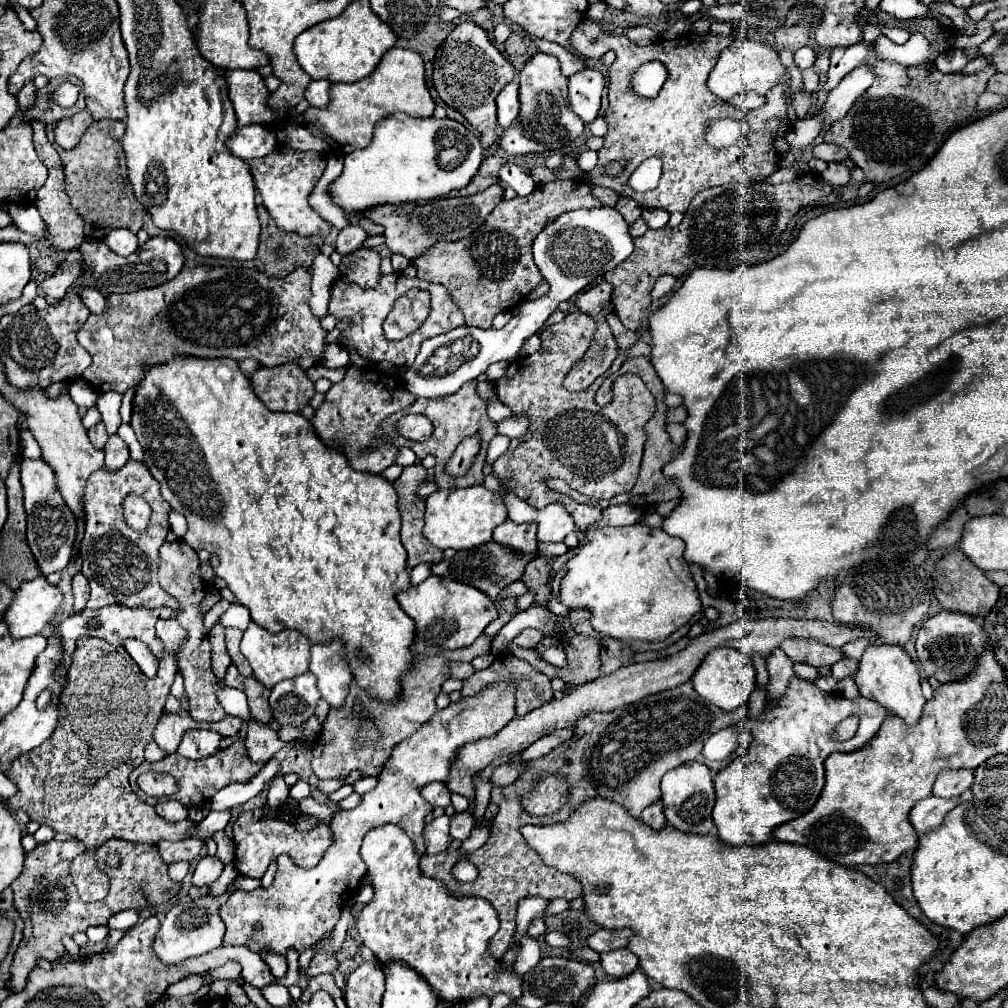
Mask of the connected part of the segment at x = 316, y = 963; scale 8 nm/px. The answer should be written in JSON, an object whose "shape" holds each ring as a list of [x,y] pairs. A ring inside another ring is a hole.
{"shape":[[[318,952],[314,958],[312,958],[312,962],[310,962],[310,966],[302,972],[302,970],[298,970],[298,986],[300,988],[306,988],[306,982],[308,982],[308,978],[312,978],[312,976],[316,976],[316,974],[332,974],[332,970],[334,968],[338,968],[338,960],[332,956],[332,954],[328,954],[328,952]]]}

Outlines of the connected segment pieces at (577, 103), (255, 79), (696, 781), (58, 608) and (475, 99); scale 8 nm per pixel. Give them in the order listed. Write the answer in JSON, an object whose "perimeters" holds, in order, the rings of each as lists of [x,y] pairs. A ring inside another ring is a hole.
{"perimeters":[[[[586,68],[570,76],[568,82],[568,100],[572,110],[586,122],[590,124],[598,112],[600,112],[600,100],[602,100],[602,90],[606,86],[606,80],[602,72]]],[[[224,70],[222,76],[228,84],[238,126],[270,124],[276,120],[274,110],[266,104],[270,92],[256,70]]],[[[700,762],[682,764],[662,778],[662,802],[668,824],[692,834],[714,834],[712,808],[714,808],[714,782],[712,772]]],[[[38,576],[20,584],[4,610],[2,622],[8,626],[12,638],[34,636],[44,632],[48,622],[62,612],[62,602],[64,596],[58,586],[52,586],[44,576]]],[[[460,22],[438,46],[434,58],[434,90],[454,110],[458,110],[480,134],[484,148],[498,142],[496,138],[496,96],[512,82],[514,66],[494,48],[488,34],[474,22]]]]}

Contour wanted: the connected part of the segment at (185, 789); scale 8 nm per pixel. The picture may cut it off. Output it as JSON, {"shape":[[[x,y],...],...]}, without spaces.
{"shape":[[[236,740],[232,742],[228,748],[224,750],[218,750],[216,754],[208,756],[208,758],[200,758],[200,760],[188,760],[188,758],[182,758],[182,756],[176,756],[176,754],[170,754],[166,756],[162,762],[154,762],[148,766],[148,762],[144,762],[142,766],[138,766],[132,774],[130,774],[130,784],[132,784],[132,790],[146,802],[146,794],[138,788],[136,780],[142,772],[146,770],[158,770],[158,772],[166,772],[170,776],[176,778],[178,782],[178,792],[172,796],[176,798],[178,802],[182,802],[186,808],[200,808],[200,806],[206,806],[210,796],[214,796],[218,790],[222,790],[224,786],[232,784],[232,782],[248,782],[250,778],[254,778],[262,766],[260,764],[250,764],[250,760],[246,760],[246,750],[242,748],[242,740]]]}

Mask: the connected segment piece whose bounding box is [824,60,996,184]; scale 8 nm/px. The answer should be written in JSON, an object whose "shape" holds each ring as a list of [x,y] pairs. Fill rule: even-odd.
{"shape":[[[878,60],[872,64],[876,76],[874,84],[854,102],[850,112],[834,122],[824,142],[834,142],[850,152],[850,160],[864,170],[866,180],[874,184],[888,182],[904,172],[918,172],[944,144],[944,140],[976,112],[978,96],[984,92],[990,76],[996,74],[992,66],[972,74],[942,74],[934,72],[920,84],[910,86],[906,68]]]}

